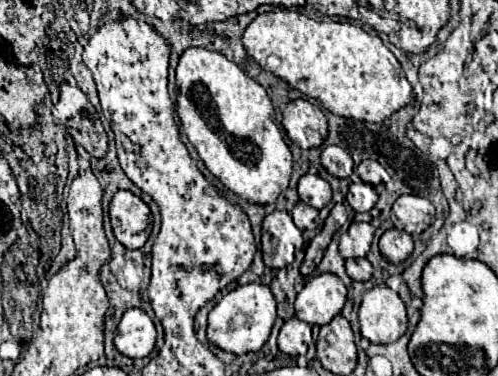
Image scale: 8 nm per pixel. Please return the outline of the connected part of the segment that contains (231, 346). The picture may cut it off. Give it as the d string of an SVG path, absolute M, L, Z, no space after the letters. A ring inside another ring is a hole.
M259 283L241 285L231 293L227 293L209 313L207 339L211 341L211 345L235 355L259 351L269 339L271 327L275 323L275 309L277 309L277 303L269 287Z

